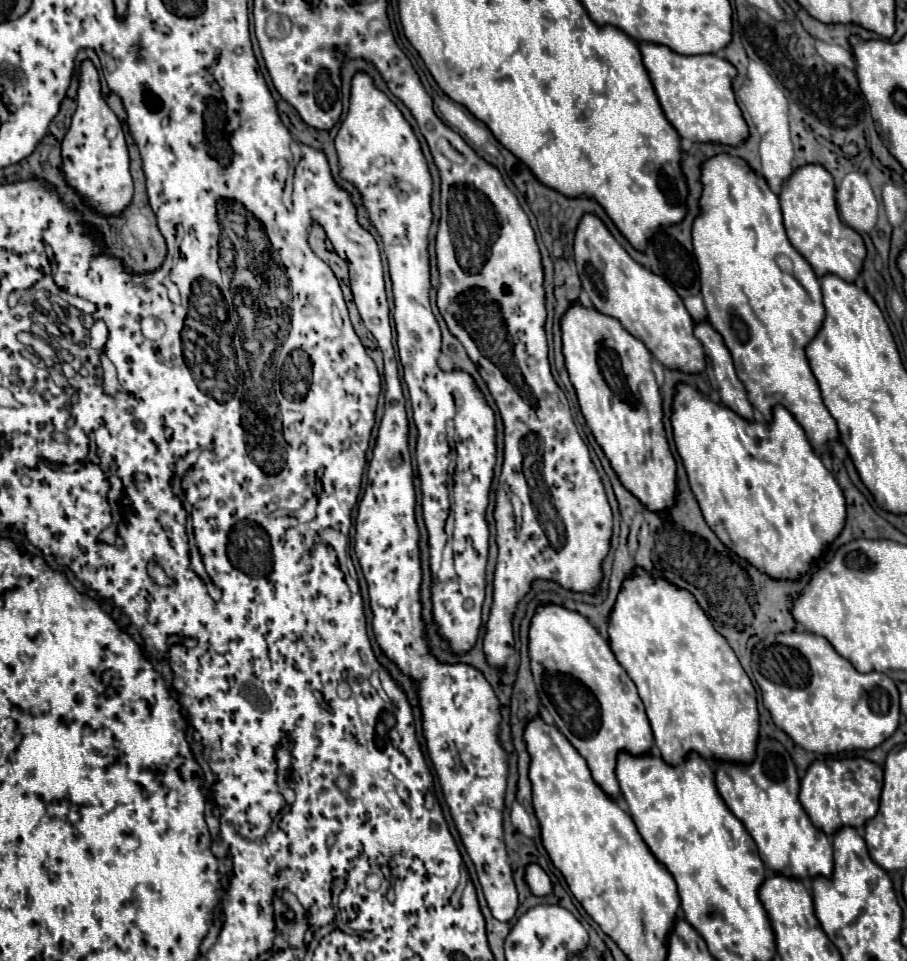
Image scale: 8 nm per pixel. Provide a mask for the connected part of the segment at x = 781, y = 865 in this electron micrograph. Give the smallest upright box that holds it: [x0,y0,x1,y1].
[715,738,831,882]

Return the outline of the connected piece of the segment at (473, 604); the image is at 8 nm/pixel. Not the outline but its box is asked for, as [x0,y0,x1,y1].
[335,72,497,654]

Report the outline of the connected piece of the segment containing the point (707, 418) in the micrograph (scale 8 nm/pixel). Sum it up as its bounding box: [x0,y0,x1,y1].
[671,384,845,582]

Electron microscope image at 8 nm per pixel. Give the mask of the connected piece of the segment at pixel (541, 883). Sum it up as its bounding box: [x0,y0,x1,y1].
[525,864,553,896]

